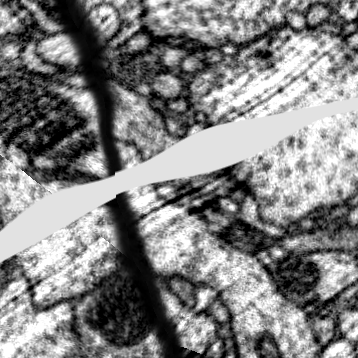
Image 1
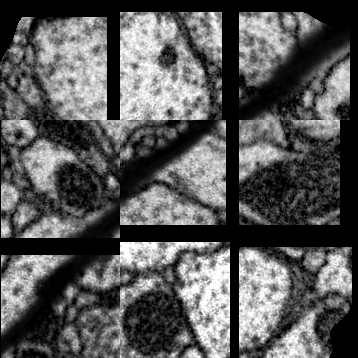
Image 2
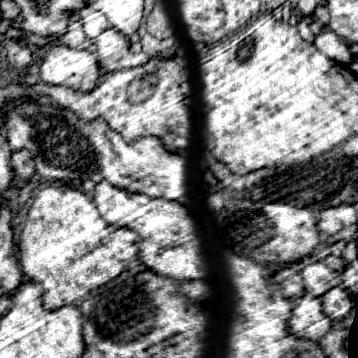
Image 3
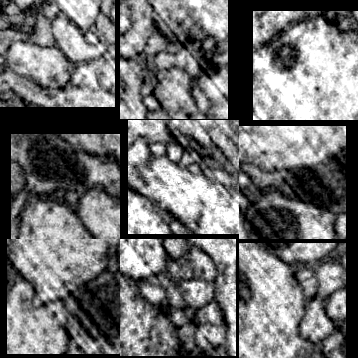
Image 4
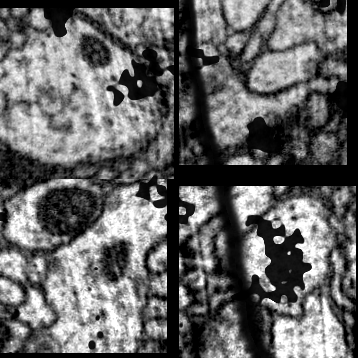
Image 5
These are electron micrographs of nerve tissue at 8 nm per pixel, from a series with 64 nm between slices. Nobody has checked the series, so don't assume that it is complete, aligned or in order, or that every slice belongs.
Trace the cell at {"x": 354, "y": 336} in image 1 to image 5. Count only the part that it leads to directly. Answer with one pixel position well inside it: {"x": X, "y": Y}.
{"x": 10, "y": 264}

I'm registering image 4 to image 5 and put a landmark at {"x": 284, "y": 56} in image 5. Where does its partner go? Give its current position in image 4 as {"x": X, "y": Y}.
{"x": 41, "y": 55}

